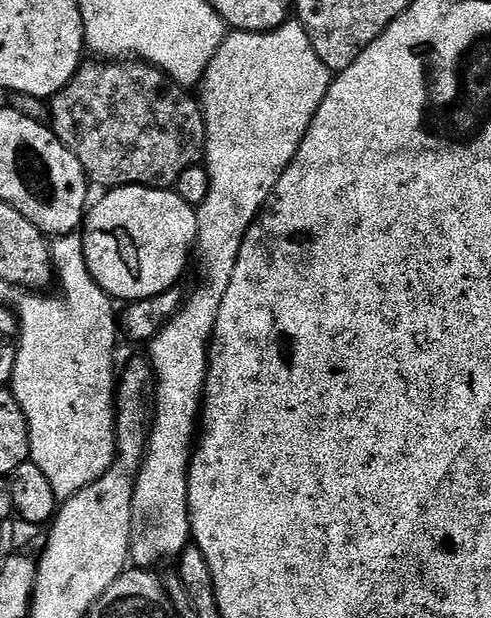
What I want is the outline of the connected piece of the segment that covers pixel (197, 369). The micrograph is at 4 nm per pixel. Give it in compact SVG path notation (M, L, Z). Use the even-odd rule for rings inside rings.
M286 20L281 26L276 26L274 30L270 30L263 34L247 34L244 32L226 33L223 44L217 49L210 63L205 68L205 74L202 75L199 83L199 105L201 113L205 115L205 148L203 151L203 165L205 171L209 173L209 191L207 196L201 202L196 203L197 211L197 241L195 243L195 266L197 262L197 270L201 273L201 283L193 290L193 295L186 297L178 308L177 313L170 318L157 335L153 337L153 341L148 343L147 353L148 361L151 363L151 374L155 379L153 384L153 415L151 418L151 427L149 433L149 441L146 443L146 453L134 479L134 490L132 496L132 512L136 523L136 527L129 537L129 559L130 563L138 569L152 569L153 564L165 558L174 559L178 557L185 547L190 543L192 534L190 532L189 522L189 485L188 471L189 460L192 458L193 444L195 438L195 430L197 419L203 402L205 371L207 369L207 359L209 357L209 340L213 337L213 329L215 328L215 320L219 312L219 304L223 300L223 296L227 292L227 284L231 280L231 276L235 272L235 264L239 256L239 248L241 241L245 238L245 234L249 231L250 226L257 220L257 215L265 209L267 203L274 197L279 180L283 176L283 172L293 163L294 156L297 155L297 149L300 148L301 142L305 139L305 133L309 131L309 126L313 123L315 112L321 106L321 102L327 96L331 85L331 72L323 64L323 60L319 60L319 56L315 56L315 48L311 48L311 40L307 36L305 29L301 27L301 23L296 20Z

